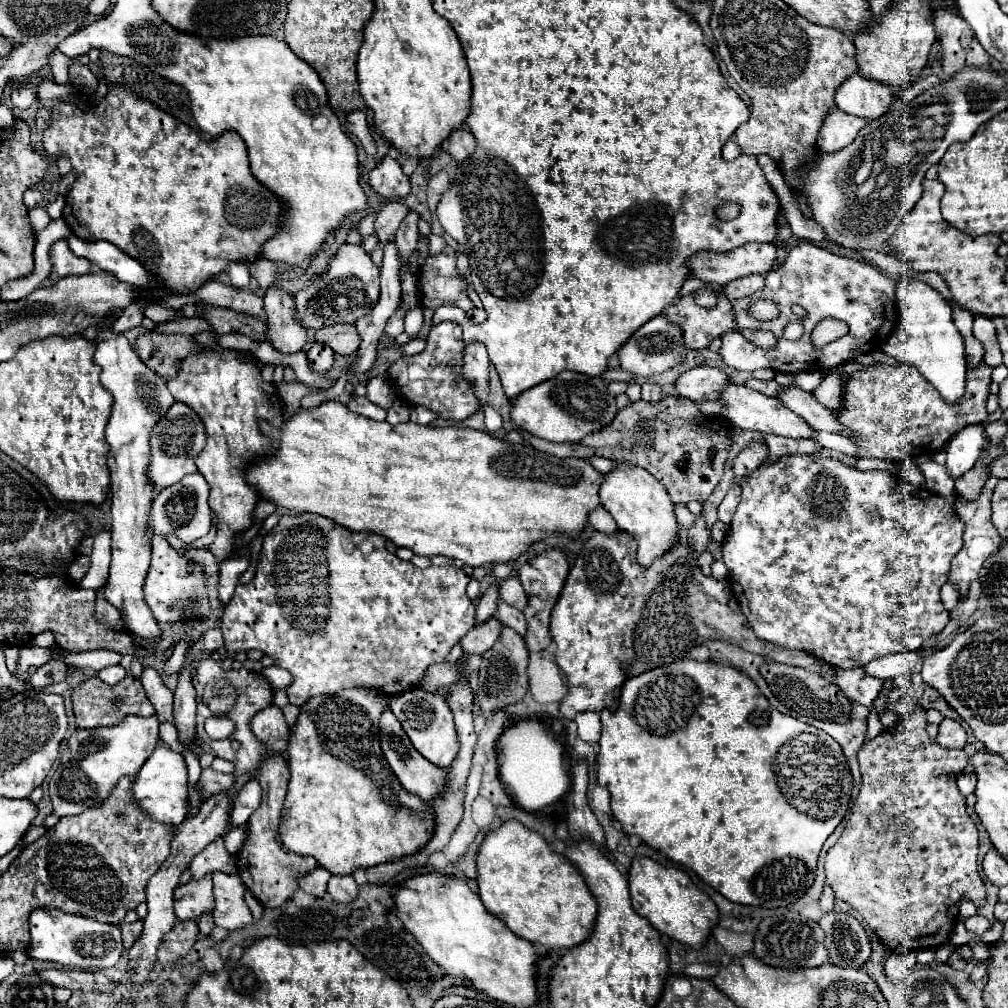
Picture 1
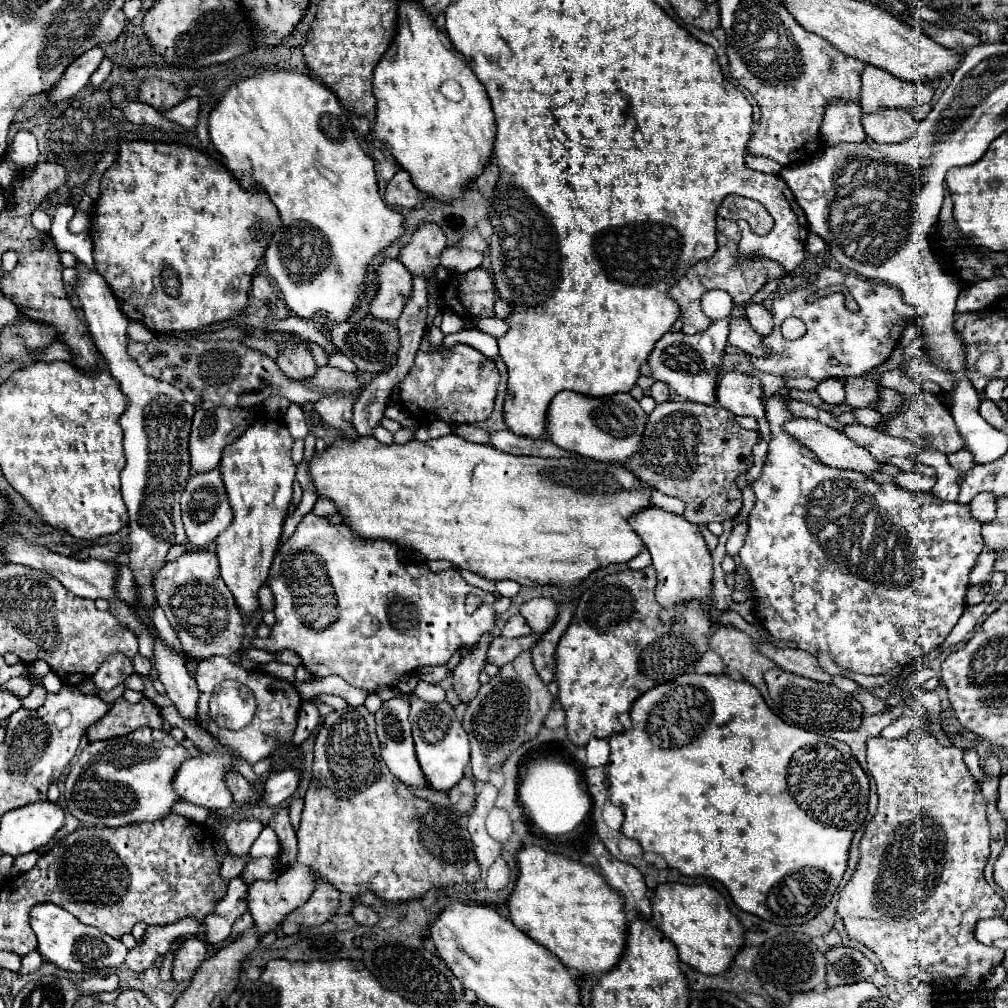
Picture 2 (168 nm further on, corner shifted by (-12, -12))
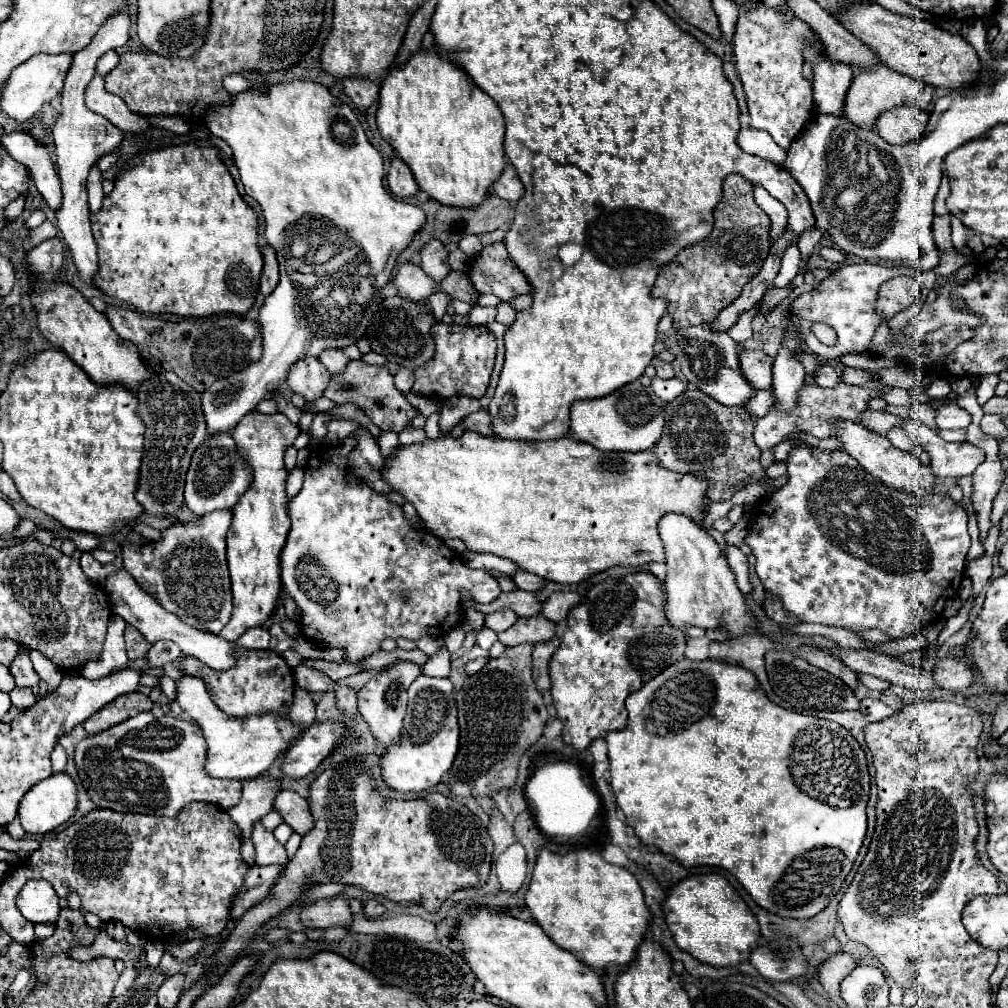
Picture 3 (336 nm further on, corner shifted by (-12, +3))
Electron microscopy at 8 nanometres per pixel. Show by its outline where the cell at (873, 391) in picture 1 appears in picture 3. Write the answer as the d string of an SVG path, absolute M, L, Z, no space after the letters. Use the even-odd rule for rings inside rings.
M937 409L937 425L941 429L965 429L971 415L965 409Z

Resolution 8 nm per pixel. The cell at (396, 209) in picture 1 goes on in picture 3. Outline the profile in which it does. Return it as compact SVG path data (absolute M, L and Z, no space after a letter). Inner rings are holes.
M431 239L423 249L421 249L421 269L435 281L445 279L445 275L451 271L449 267L449 251L445 249L445 245L441 245L441 241Z

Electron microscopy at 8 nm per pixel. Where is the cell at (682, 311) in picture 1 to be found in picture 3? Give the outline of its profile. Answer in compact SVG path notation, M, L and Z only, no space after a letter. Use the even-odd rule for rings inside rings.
M806 352L803 353L795 353L795 357L803 363L805 367L806 374L814 373L820 366L820 360L813 354L808 354Z

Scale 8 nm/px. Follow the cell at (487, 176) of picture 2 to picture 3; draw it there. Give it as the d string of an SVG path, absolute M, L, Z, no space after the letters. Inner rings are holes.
M507 165L507 169L503 171L503 175L495 181L493 193L495 193L497 197L509 201L509 203L517 203L517 201L523 197L525 189L523 189L521 179L517 177L517 171L513 169L513 165Z

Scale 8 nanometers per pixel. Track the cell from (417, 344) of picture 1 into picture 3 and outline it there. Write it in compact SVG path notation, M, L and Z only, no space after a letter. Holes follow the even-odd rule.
M475 305L473 309L471 309L471 313L469 313L469 321L471 321L471 325L491 325L493 321L495 321L495 313L497 313L497 309L495 307L479 307L479 305Z

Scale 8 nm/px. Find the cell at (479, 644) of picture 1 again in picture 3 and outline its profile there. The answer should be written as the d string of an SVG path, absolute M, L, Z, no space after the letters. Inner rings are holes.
M543 615L537 617L519 617L513 627L499 633L499 641L503 641L507 647L515 647L521 643L539 643L549 641L557 635L555 623L545 619Z

